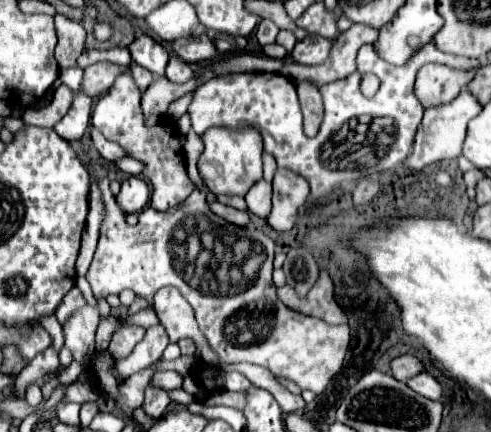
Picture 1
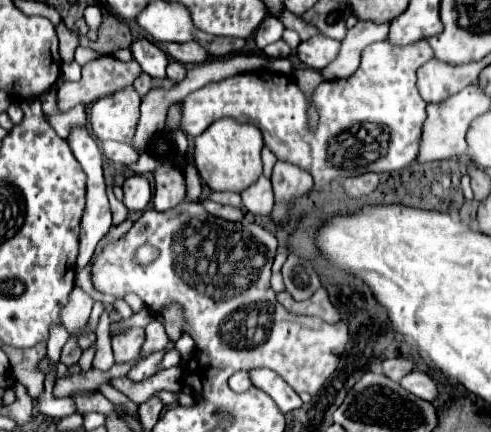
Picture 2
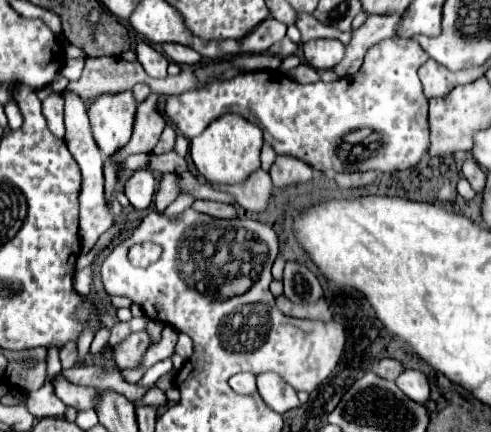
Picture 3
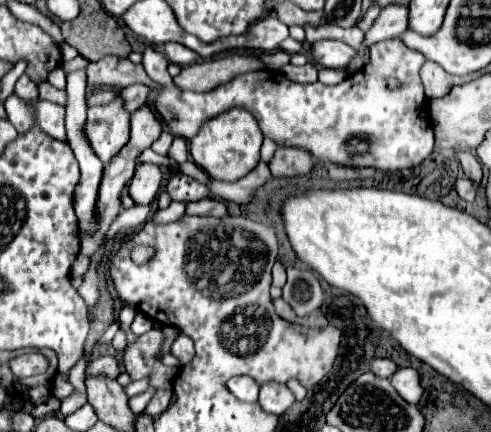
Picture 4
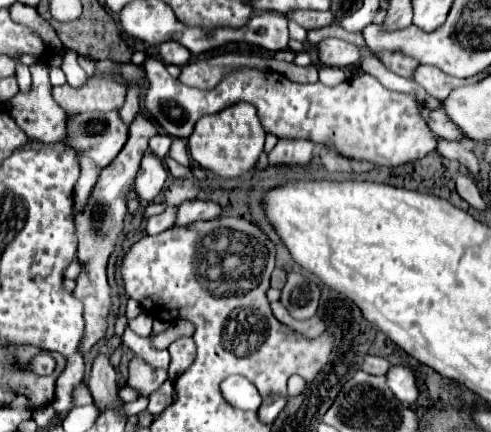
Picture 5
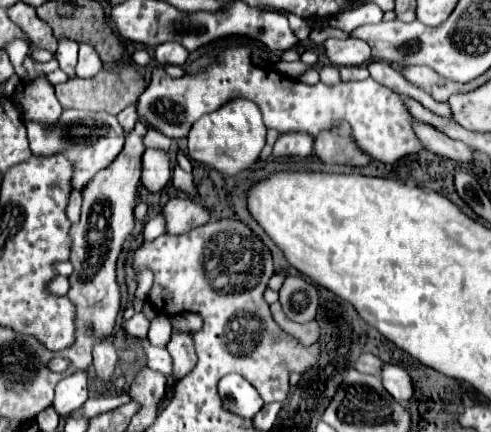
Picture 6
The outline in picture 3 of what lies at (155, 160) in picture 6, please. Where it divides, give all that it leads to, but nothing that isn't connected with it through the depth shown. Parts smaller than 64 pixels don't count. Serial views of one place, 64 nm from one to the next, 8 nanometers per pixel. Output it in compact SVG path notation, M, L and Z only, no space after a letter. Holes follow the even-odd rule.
M148 168L136 170L124 184L124 192L136 210L146 210L152 204L154 188L156 188L156 178Z

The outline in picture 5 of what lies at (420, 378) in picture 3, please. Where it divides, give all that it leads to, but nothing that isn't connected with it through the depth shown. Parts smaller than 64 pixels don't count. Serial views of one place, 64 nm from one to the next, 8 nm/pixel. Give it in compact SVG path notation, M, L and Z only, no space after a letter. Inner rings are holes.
M392 366L390 372L386 374L388 386L394 392L394 396L404 402L404 404L414 404L418 398L418 388L416 388L416 378L414 372L406 366Z

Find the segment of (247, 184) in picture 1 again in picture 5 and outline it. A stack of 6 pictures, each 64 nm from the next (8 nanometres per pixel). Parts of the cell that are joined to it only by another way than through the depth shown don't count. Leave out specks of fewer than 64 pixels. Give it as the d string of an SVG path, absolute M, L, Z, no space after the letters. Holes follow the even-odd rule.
M240 102L226 108L224 112L200 118L192 136L188 138L188 150L192 160L202 168L210 170L214 176L238 178L252 170L254 164L258 162L258 156L262 154L264 148L264 136L266 132L258 120L256 108L252 104Z

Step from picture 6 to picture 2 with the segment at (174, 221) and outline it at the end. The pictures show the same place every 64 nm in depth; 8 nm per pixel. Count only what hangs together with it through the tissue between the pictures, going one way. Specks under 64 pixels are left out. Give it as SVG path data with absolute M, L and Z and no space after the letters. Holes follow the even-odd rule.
M204 200L202 204L210 214L214 214L218 218L224 218L224 220L230 220L230 222L240 222L244 218L244 212L240 208L222 206L222 204L216 204L216 202L210 202L210 200Z

